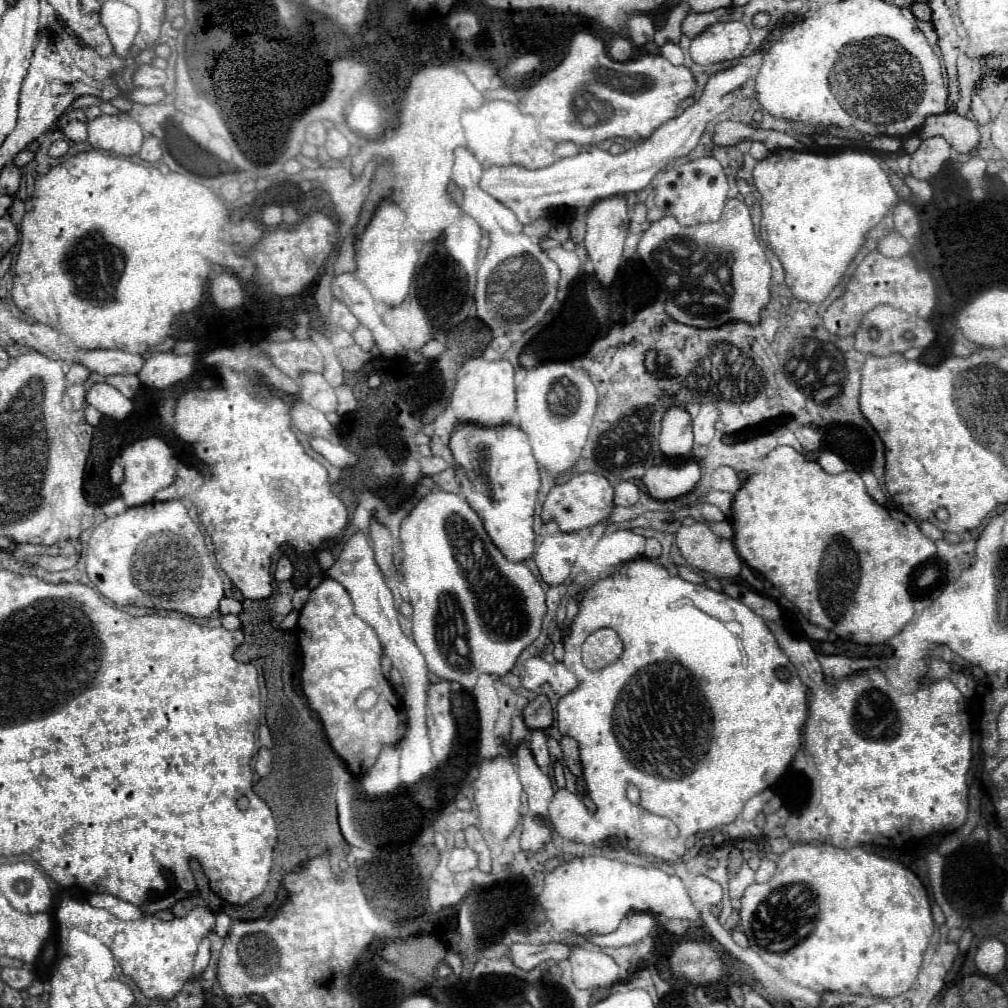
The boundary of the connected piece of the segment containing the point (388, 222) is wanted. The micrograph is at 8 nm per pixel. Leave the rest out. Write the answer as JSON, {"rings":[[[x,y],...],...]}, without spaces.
{"rings":[[[383,200],[377,212],[373,214],[369,226],[361,234],[357,244],[357,254],[355,254],[355,260],[357,260],[355,278],[371,290],[375,300],[387,306],[399,306],[405,300],[415,272],[415,264],[419,258],[417,248],[411,242],[405,242],[401,238],[403,224],[405,224],[405,212],[391,200]]]}

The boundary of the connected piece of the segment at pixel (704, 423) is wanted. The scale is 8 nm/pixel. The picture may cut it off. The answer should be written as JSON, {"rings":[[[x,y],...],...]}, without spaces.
{"rings":[[[703,404],[699,414],[693,418],[693,434],[695,444],[709,444],[715,436],[715,422],[717,422],[717,408],[713,404]]]}

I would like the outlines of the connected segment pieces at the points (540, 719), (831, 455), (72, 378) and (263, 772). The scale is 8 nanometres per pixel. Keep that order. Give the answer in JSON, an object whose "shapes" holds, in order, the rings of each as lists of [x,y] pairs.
{"shapes":[[[[539,694],[535,700],[531,700],[527,704],[527,708],[523,710],[523,720],[525,720],[527,728],[531,728],[531,730],[549,728],[553,722],[553,708],[551,708],[549,698],[545,694]]],[[[829,450],[821,452],[821,456],[817,458],[817,462],[819,462],[829,474],[837,474],[837,472],[843,472],[843,470],[847,468],[845,462],[843,462],[835,452],[829,452]]],[[[73,364],[73,366],[69,366],[69,370],[67,370],[67,382],[69,382],[69,384],[79,384],[79,382],[83,382],[83,380],[87,378],[87,374],[89,374],[89,370],[81,368],[79,364]]],[[[259,748],[255,770],[259,776],[267,776],[271,772],[271,752],[267,748]]]]}

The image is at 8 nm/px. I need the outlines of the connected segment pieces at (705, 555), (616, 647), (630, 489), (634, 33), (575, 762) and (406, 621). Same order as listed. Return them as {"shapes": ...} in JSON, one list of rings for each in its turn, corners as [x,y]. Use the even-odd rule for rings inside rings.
{"shapes":[[[[695,522],[681,526],[675,542],[683,558],[693,566],[717,578],[735,578],[741,570],[741,558],[731,540],[719,538],[711,532],[709,524]]],[[[601,628],[587,636],[583,642],[583,664],[591,670],[599,670],[615,662],[623,654],[623,642],[611,628]]],[[[617,482],[615,486],[615,506],[633,506],[639,500],[639,488],[635,482]]],[[[633,14],[627,20],[627,28],[629,28],[629,36],[637,46],[643,46],[645,42],[649,42],[655,34],[655,26],[651,22],[651,18],[647,14]]],[[[563,738],[563,744],[561,744],[561,750],[563,750],[563,758],[565,758],[565,764],[567,768],[575,774],[575,776],[581,776],[581,762],[579,762],[579,744],[571,738]],[[565,742],[573,742],[573,744],[565,744]]],[[[401,604],[399,608],[399,622],[401,622],[401,630],[411,636],[411,606],[409,604]]]]}

